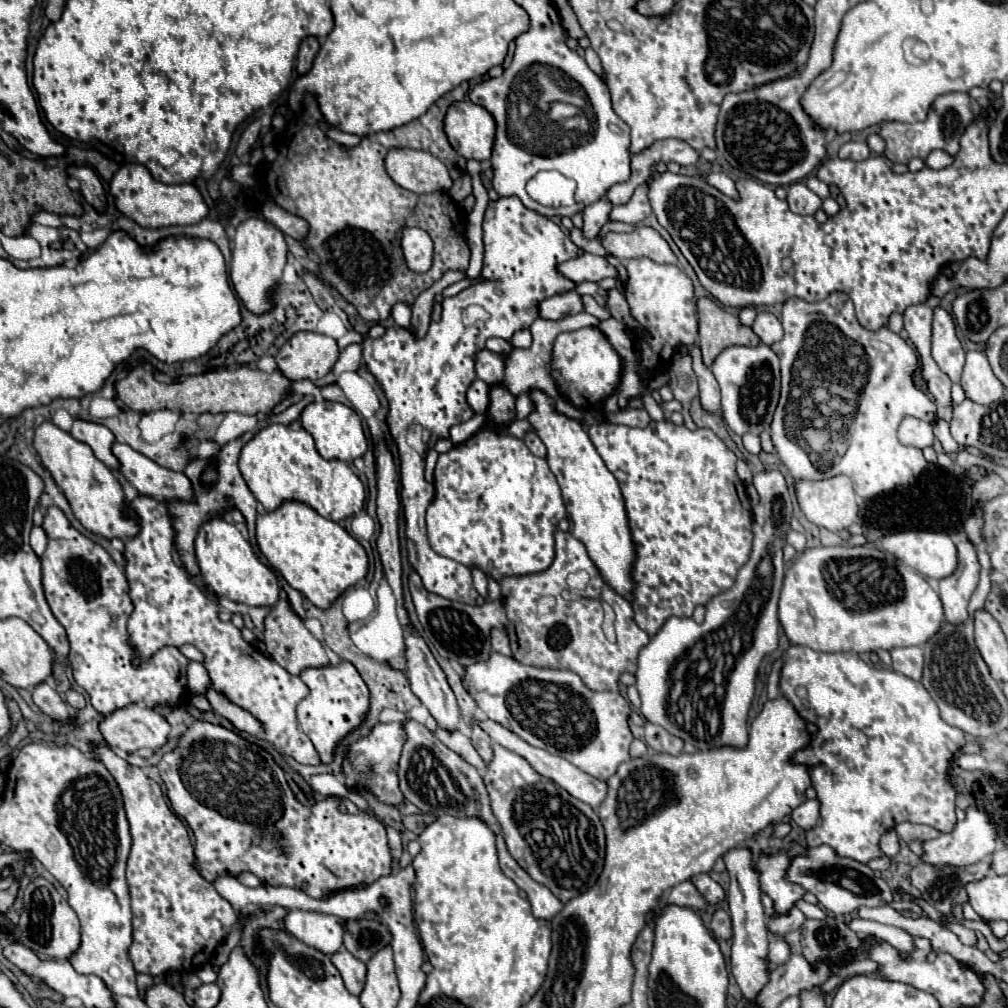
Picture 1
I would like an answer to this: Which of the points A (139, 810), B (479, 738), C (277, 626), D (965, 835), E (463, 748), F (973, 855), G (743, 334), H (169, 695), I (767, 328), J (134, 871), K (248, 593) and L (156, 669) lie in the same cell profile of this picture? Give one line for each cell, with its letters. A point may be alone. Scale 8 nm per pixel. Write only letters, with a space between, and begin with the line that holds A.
A J
B
C
D F
E
G
H L
I
K

